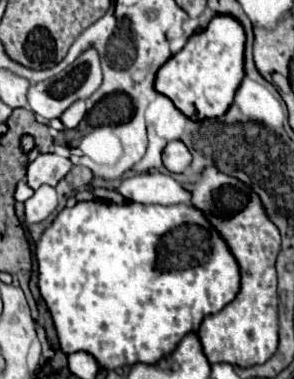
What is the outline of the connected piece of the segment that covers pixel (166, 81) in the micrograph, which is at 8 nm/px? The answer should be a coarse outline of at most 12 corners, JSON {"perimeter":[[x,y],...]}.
{"perimeter":[[213,16],[157,72],[191,120],[219,118],[243,80],[243,26]]}

